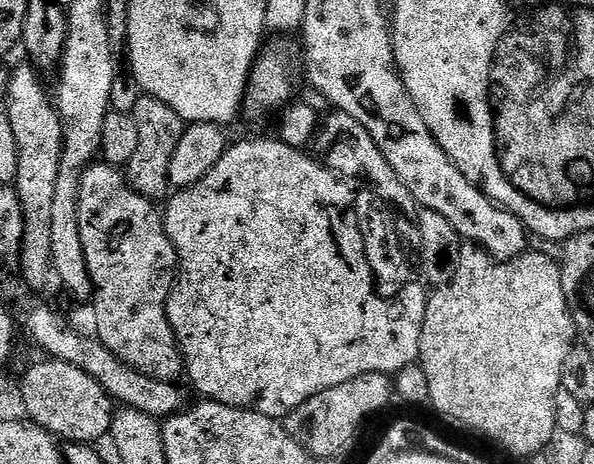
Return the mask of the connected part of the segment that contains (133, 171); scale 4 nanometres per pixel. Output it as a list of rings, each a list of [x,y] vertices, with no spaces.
[[[141,95],[130,113],[132,119],[136,121],[138,136],[137,151],[133,154],[133,159],[125,166],[125,176],[130,188],[135,189],[143,197],[152,199],[166,198],[168,196],[169,163],[173,159],[173,151],[177,151],[177,143],[181,143],[185,123],[161,99]]]

